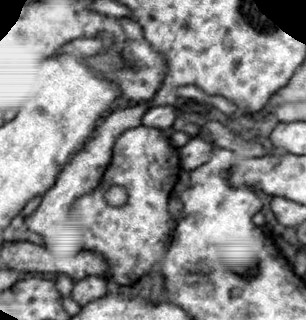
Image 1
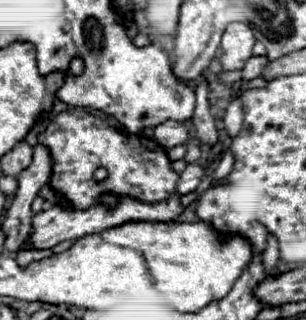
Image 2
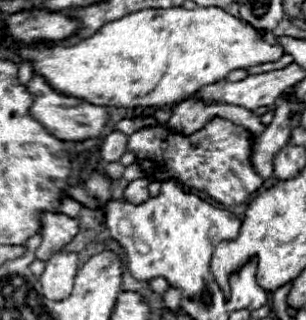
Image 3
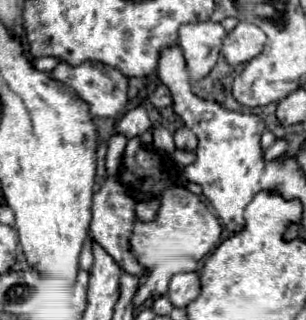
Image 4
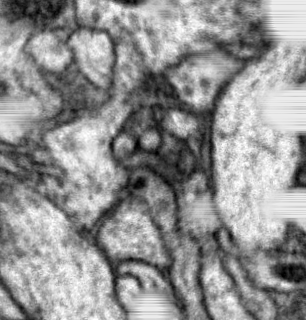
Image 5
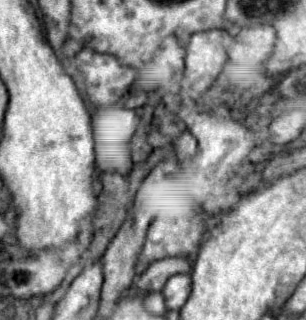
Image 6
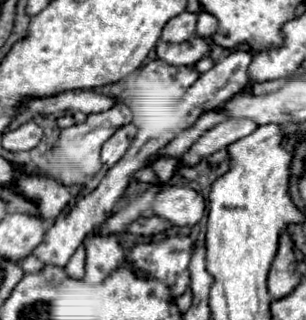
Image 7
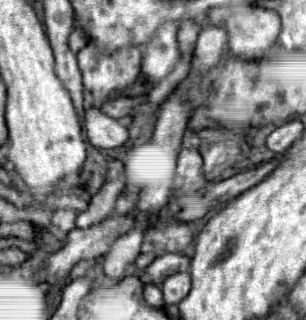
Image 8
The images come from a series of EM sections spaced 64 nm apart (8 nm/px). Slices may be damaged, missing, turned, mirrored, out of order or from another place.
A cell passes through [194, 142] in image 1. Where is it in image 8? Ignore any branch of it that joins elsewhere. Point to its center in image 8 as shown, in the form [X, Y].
[190, 172]

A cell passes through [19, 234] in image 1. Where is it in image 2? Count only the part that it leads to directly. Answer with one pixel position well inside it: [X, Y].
[27, 255]

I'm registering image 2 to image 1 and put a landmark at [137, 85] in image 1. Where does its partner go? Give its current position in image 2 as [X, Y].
[211, 210]

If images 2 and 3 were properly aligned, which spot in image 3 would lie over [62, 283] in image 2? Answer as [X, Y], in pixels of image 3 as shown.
[249, 42]

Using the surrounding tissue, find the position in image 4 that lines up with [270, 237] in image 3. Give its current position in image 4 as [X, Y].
[262, 265]

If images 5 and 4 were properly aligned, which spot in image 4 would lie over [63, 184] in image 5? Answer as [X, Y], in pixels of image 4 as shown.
[243, 176]

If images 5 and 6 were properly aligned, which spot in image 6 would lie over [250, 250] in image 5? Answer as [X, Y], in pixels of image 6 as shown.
[55, 254]

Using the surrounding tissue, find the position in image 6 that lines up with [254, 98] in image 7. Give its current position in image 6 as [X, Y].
[88, 255]

